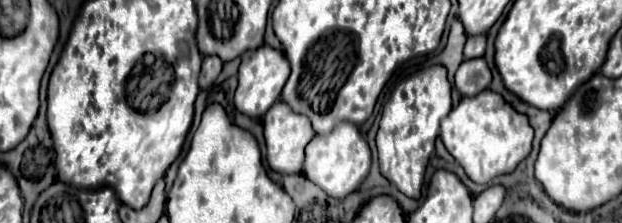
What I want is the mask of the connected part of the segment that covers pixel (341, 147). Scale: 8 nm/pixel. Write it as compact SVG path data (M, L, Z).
M342 121L330 135L314 135L314 139L306 145L306 163L304 163L304 175L322 187L328 195L334 195L336 199L344 199L352 191L358 189L358 185L366 179L370 171L370 149L360 133L360 129L354 123Z

